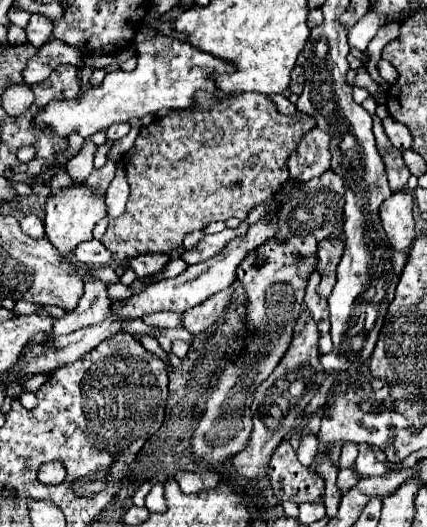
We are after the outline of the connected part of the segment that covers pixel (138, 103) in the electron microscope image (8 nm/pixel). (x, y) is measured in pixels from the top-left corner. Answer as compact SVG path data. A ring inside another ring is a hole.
M137 31L133 39L133 47L139 51L137 67L131 73L115 71L105 75L103 83L97 87L91 87L77 99L65 99L65 101L49 101L45 109L41 109L33 117L33 127L37 129L51 129L53 135L65 137L75 131L83 139L91 137L97 131L105 131L113 123L129 123L131 119L143 119L145 115L155 115L163 109L187 109L193 103L195 91L217 91L211 75L233 71L229 63L203 53L189 43L181 43L177 39L169 39L165 35L155 37L143 37L141 31Z

